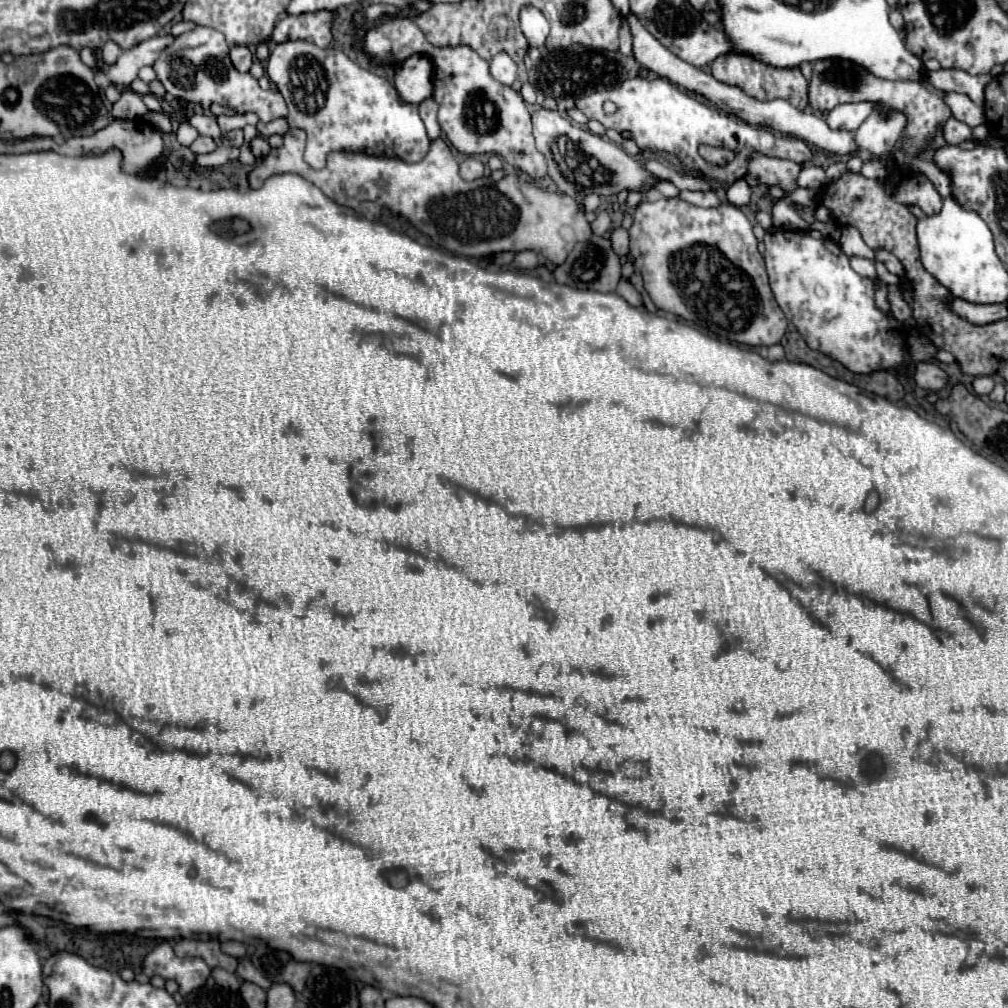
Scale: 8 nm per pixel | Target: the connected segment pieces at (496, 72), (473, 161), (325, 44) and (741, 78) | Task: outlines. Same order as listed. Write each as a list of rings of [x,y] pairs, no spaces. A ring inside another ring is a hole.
[[[500,51],[492,61],[490,61],[490,73],[496,81],[504,85],[514,85],[516,81],[516,63],[506,51]]]
[[[466,157],[462,163],[460,163],[460,175],[466,179],[466,181],[474,181],[474,179],[480,179],[484,175],[484,163],[476,157]]]
[[[314,11],[304,15],[284,15],[276,29],[272,39],[276,43],[284,41],[306,41],[320,49],[328,49],[332,43],[332,25],[336,19],[336,11]]]
[[[726,53],[720,55],[712,61],[712,75],[728,85],[736,85],[740,89],[744,89],[748,95],[756,97],[756,99],[786,99],[788,103],[792,103],[796,109],[804,111],[808,105],[808,81],[804,79],[804,75],[800,73],[798,67],[768,67],[766,63],[760,63],[758,59],[746,55],[746,53]]]

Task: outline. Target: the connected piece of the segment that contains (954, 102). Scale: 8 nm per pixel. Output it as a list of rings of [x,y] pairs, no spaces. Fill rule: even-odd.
[[[946,93],[944,95],[946,105],[950,107],[952,115],[970,125],[970,127],[978,127],[978,125],[986,125],[984,123],[984,111],[980,105],[976,105],[968,95],[960,95],[960,93]]]

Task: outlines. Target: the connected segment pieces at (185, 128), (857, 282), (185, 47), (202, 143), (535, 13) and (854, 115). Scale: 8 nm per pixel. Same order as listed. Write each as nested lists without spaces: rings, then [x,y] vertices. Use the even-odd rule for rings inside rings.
[[[184,121],[184,123],[180,125],[180,129],[178,129],[178,143],[184,145],[184,147],[188,147],[196,137],[198,137],[198,131],[196,131],[190,123]]]
[[[770,229],[766,231],[764,245],[774,297],[808,347],[822,351],[854,373],[898,369],[904,363],[904,341],[896,333],[898,321],[876,307],[874,283],[852,271],[838,243],[808,233]],[[880,323],[888,323],[890,329],[882,333]]]
[[[196,27],[168,45],[160,59],[152,65],[156,77],[166,87],[168,95],[174,99],[184,99],[190,103],[200,103],[202,107],[210,107],[210,103],[220,103],[224,107],[232,107],[238,113],[256,113],[260,121],[272,121],[276,117],[284,117],[288,113],[282,95],[276,89],[262,89],[258,81],[248,73],[238,73],[228,57],[228,45],[224,35],[212,27]]]
[[[198,137],[192,145],[190,145],[190,149],[194,151],[194,153],[210,153],[210,151],[214,151],[216,149],[216,141],[212,139],[212,137]]]
[[[524,7],[520,11],[520,25],[522,31],[532,47],[544,47],[544,41],[548,37],[548,19],[542,15],[536,7]]]
[[[846,103],[834,107],[830,113],[826,113],[828,127],[844,129],[844,131],[856,131],[860,123],[872,113],[872,103]]]

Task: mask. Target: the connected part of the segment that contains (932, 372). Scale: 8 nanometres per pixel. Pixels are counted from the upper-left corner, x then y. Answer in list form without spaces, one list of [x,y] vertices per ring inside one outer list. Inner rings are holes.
[[[918,363],[914,369],[914,379],[918,387],[930,391],[938,391],[948,385],[948,375],[934,363]]]

